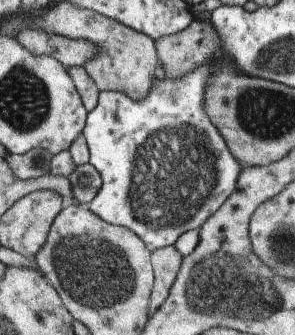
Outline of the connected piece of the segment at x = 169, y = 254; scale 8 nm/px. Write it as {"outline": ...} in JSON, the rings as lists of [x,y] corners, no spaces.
{"outline":[[[173,245],[151,253],[155,280],[149,301],[148,319],[166,301],[170,288],[178,275],[182,258],[181,253],[178,253]]]}

